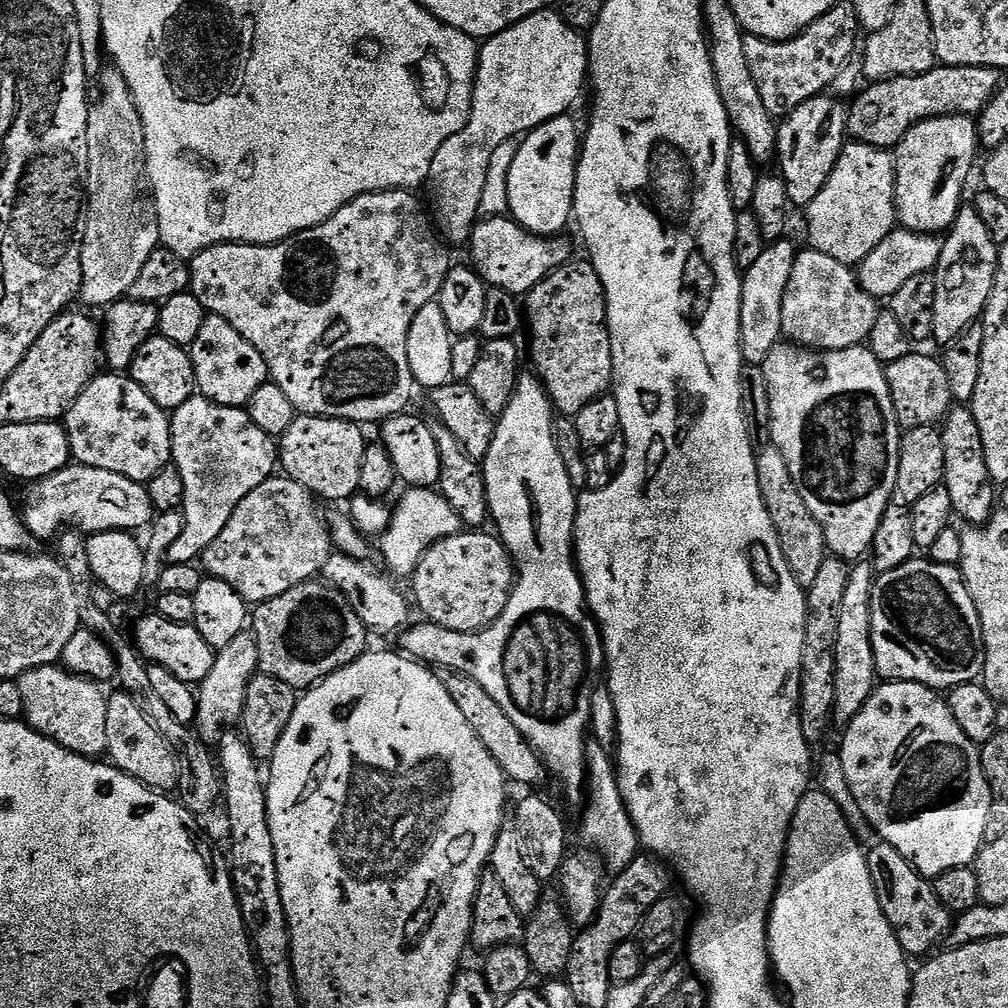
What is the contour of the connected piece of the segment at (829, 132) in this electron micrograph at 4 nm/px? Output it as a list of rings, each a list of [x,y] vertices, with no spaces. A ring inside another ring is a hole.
[[[817,98],[802,102],[789,116],[783,117],[776,137],[778,174],[786,182],[789,205],[807,209],[830,182],[835,164],[844,150],[848,131],[848,108],[836,100]]]

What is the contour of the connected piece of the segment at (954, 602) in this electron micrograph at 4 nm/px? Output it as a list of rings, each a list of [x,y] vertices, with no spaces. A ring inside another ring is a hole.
[[[913,558],[907,560],[898,570],[882,572],[876,576],[876,585],[872,595],[872,645],[874,646],[874,658],[876,659],[876,674],[881,681],[905,680],[921,684],[927,688],[937,690],[951,690],[963,684],[977,683],[984,675],[984,663],[986,662],[986,650],[984,649],[984,635],[982,634],[982,622],[978,618],[978,606],[974,606],[974,598],[964,581],[964,575],[957,565],[936,564],[931,558]]]

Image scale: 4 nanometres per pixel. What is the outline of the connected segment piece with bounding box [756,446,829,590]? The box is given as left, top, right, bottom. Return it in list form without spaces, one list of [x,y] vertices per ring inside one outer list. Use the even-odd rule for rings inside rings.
[[[770,447],[758,453],[756,458],[758,470],[758,486],[762,490],[762,498],[766,502],[766,510],[774,522],[774,530],[778,534],[778,542],[782,546],[782,554],[786,554],[786,562],[800,583],[807,590],[818,578],[818,569],[829,555],[828,543],[822,534],[822,526],[810,514],[810,506],[802,502],[802,494],[798,494],[798,486],[794,482],[794,474],[790,474],[790,466],[786,466],[786,458],[782,458],[782,450]]]

